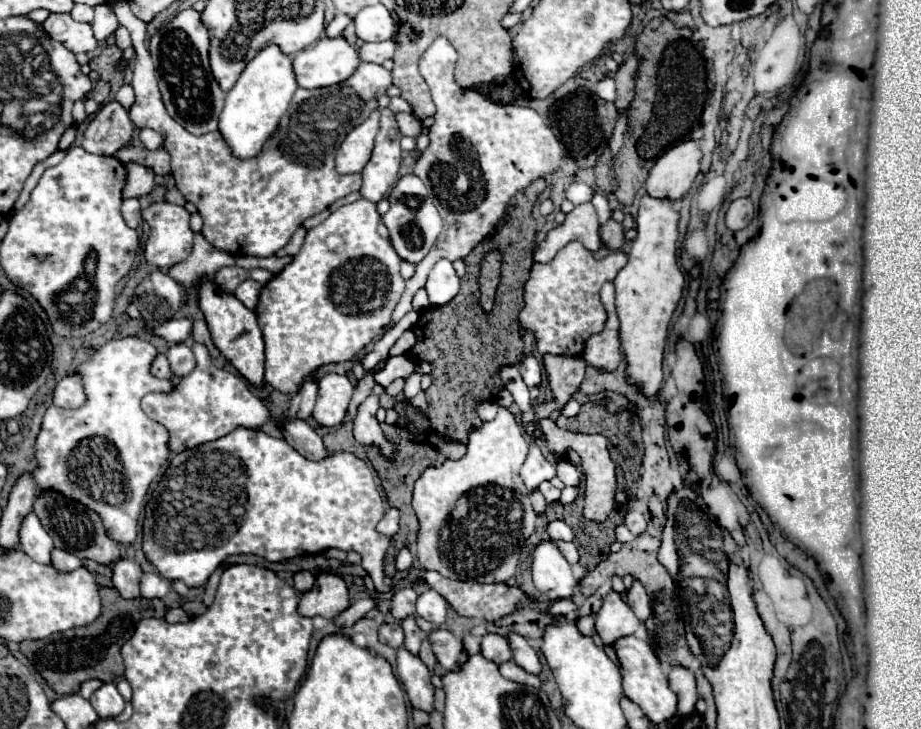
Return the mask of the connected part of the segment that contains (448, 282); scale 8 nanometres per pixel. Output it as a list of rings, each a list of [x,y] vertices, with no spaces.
[[[439,259],[435,263],[435,267],[431,269],[431,273],[427,277],[425,289],[429,293],[431,305],[435,305],[435,307],[449,303],[459,293],[459,277],[457,277],[451,261]]]

